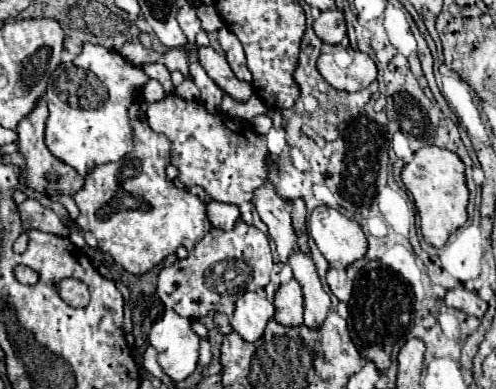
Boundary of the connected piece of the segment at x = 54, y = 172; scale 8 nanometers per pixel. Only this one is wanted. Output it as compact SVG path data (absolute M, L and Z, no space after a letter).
M43 98L37 100L37 106L19 122L17 126L17 134L19 134L19 152L25 156L27 160L27 172L29 172L29 186L35 188L37 192L41 194L47 194L47 192L65 192L65 194L75 194L83 184L85 180L71 168L67 166L65 162L57 160L45 146L43 142L43 130L45 130L45 120L47 120L47 104Z

